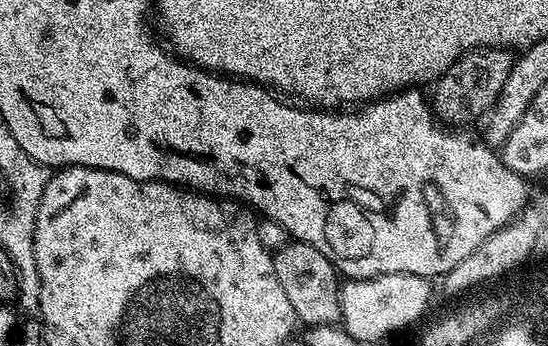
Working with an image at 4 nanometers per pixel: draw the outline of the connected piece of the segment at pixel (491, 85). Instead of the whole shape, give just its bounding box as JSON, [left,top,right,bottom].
[429,48,513,128]

